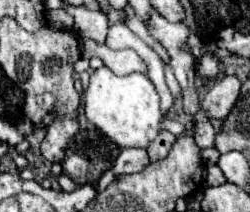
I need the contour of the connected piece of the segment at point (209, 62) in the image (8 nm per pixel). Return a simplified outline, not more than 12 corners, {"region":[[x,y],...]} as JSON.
{"region":[[205,52],[197,60],[197,70],[203,78],[219,72],[219,58]]}

